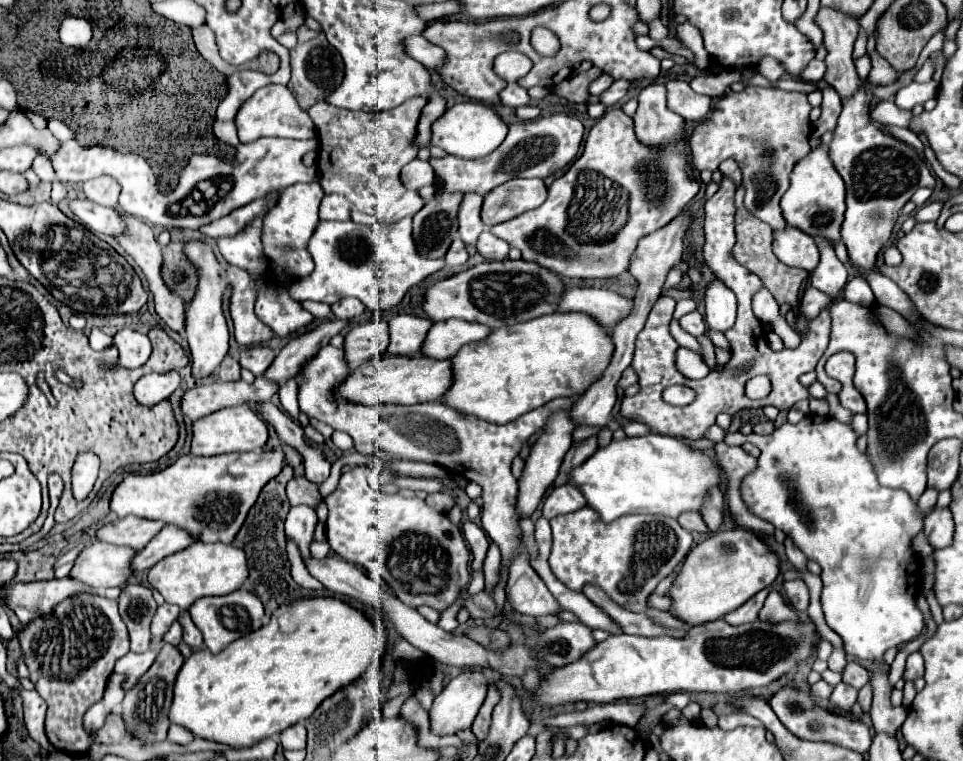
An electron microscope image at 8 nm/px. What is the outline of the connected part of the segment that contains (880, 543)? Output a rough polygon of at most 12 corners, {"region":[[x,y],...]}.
{"region":[[806,415],[742,481],[822,567],[856,661],[916,639],[918,503],[878,483],[856,431]]}

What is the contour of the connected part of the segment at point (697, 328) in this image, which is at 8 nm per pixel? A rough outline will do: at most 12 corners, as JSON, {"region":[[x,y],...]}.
{"region":[[698,311],[680,319],[680,327],[692,337],[706,331],[706,321]]}

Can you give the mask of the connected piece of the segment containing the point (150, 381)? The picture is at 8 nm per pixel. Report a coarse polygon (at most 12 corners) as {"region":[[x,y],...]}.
{"region":[[178,371],[150,373],[134,385],[134,399],[152,407],[180,387]]}

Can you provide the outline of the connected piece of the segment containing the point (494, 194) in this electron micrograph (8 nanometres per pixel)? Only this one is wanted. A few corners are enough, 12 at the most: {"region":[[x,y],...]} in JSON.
{"region":[[512,179],[484,197],[486,227],[546,201],[542,179]]}

